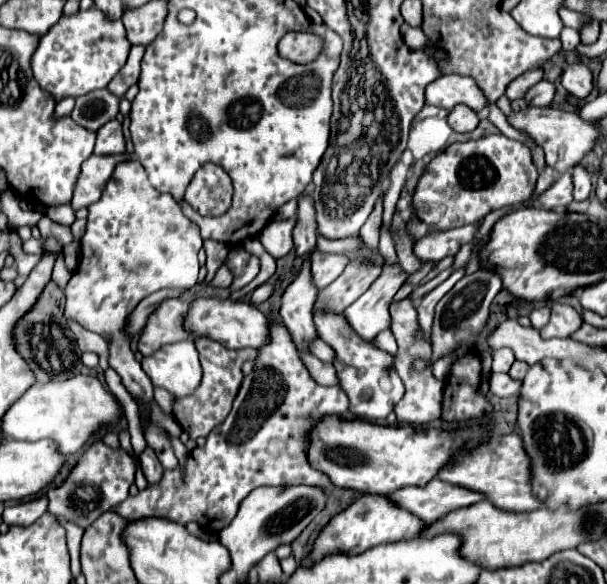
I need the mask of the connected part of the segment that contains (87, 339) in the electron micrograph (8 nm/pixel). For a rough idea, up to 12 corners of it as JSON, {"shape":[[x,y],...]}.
{"shape":[[70,321],[82,351],[100,355],[100,368],[108,369],[108,343],[100,335]]}

